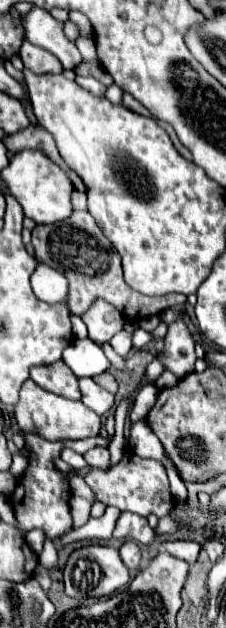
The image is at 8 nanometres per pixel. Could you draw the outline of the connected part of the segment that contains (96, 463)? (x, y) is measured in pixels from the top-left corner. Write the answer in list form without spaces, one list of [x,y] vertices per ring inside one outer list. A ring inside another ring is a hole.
[[[88,450],[84,454],[86,462],[92,466],[92,468],[100,468],[100,470],[108,470],[110,468],[110,452],[108,450]]]

